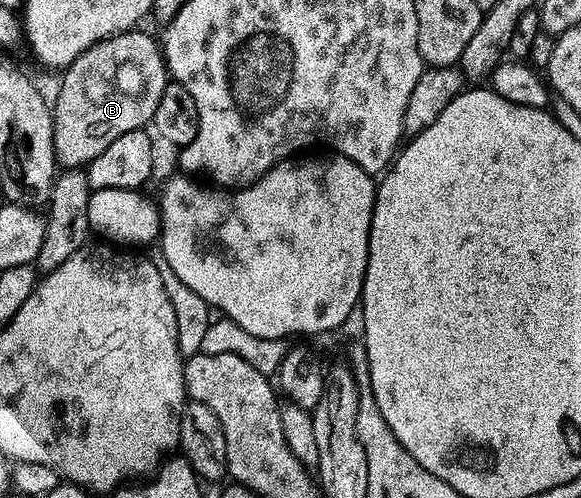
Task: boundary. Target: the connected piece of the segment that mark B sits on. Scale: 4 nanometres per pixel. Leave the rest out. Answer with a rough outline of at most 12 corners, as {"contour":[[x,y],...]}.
{"contour":[[141,30],[63,69],[56,162],[87,166],[153,123],[170,77]]}

